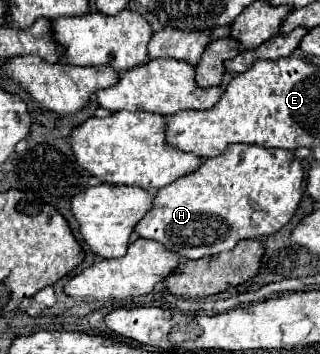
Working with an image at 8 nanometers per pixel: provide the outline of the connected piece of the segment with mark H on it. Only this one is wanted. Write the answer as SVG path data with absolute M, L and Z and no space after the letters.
M230 145L224 155L206 159L196 173L158 189L154 207L136 225L136 233L188 259L232 251L242 239L266 237L288 225L302 201L302 181L302 161L292 151L266 145Z

